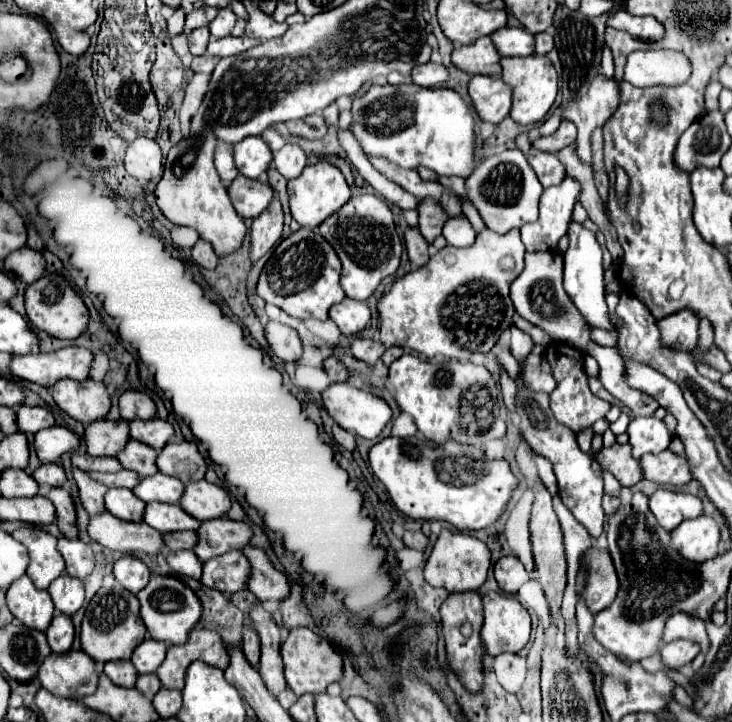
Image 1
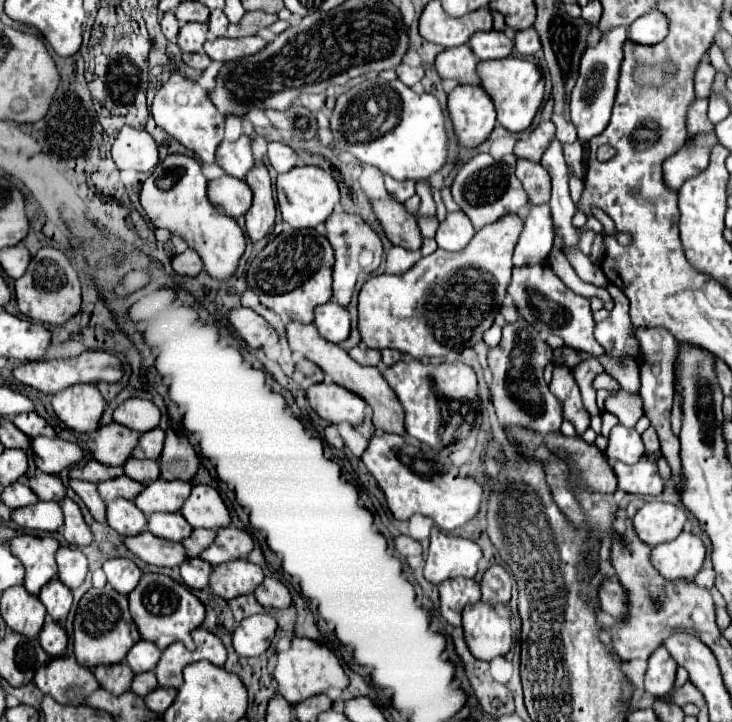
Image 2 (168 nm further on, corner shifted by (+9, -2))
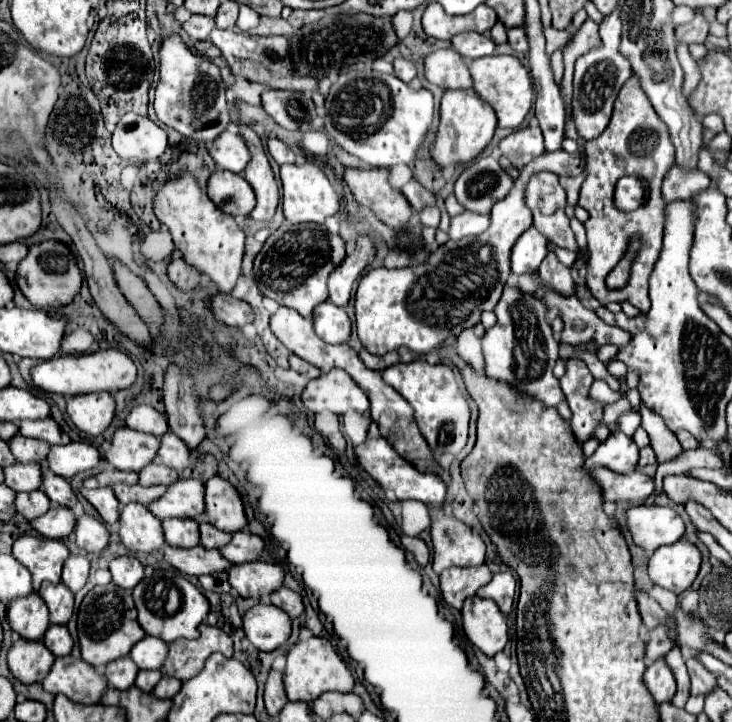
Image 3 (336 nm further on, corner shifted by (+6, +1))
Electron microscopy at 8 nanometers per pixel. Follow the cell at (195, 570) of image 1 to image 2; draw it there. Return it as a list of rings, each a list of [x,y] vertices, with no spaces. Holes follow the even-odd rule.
[[[191,557],[191,559],[183,561],[183,565],[179,565],[181,579],[191,589],[207,589],[211,569],[213,569],[211,563],[203,561],[199,557]]]

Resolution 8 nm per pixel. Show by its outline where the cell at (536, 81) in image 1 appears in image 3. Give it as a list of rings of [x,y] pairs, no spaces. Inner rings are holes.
[[[484,56],[484,58],[476,58],[468,64],[472,80],[474,80],[474,90],[494,108],[496,116],[498,116],[498,126],[500,128],[518,128],[526,114],[532,108],[532,98],[534,98],[534,90],[532,90],[532,78],[530,72],[520,64],[520,60],[516,56]]]

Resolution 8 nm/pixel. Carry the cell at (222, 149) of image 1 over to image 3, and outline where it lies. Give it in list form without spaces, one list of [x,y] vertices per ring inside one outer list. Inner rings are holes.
[[[170,32],[160,44],[160,82],[156,86],[154,110],[162,124],[202,142],[212,142],[230,122],[220,68],[212,60],[192,54],[176,32]]]

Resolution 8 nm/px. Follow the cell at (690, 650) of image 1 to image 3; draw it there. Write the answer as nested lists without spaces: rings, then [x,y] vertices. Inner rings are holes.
[[[664,658],[656,660],[652,666],[646,668],[644,672],[644,684],[648,688],[648,692],[652,694],[652,698],[662,704],[662,702],[670,702],[676,694],[676,680],[672,670],[668,668],[668,664],[664,662]]]

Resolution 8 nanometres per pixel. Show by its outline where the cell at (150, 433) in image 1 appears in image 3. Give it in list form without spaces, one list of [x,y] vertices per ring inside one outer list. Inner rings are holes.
[[[166,432],[162,436],[162,444],[160,444],[160,450],[158,450],[154,462],[182,472],[194,464],[194,456],[192,456],[192,450],[176,434]]]

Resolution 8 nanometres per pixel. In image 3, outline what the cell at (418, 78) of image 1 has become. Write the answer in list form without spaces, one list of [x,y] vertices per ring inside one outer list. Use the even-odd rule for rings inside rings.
[[[396,58],[394,60],[394,74],[402,80],[402,82],[410,82],[416,76],[416,66],[410,60],[404,58]]]

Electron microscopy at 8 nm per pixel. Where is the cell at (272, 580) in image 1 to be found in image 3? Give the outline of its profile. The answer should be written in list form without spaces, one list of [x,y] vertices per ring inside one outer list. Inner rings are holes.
[[[282,586],[280,590],[276,590],[272,596],[270,596],[270,602],[278,608],[282,608],[290,618],[298,618],[302,612],[304,612],[304,604],[302,604],[302,598],[298,592]]]

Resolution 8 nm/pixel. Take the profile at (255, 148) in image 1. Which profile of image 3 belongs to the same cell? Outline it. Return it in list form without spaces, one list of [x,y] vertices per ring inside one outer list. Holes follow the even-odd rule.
[[[230,128],[224,130],[210,146],[208,154],[216,162],[216,166],[230,170],[230,172],[242,172],[246,164],[250,162],[250,150],[244,146],[244,140],[240,134]]]

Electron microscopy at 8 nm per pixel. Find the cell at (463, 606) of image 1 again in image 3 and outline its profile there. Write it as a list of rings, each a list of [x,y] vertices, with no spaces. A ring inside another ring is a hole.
[[[474,566],[474,568],[450,568],[440,574],[440,590],[446,604],[460,610],[462,602],[468,596],[474,596],[478,588],[486,586],[492,578],[488,566]]]

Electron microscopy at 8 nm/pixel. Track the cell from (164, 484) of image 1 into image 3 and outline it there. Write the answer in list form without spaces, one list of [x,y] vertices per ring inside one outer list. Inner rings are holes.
[[[178,480],[168,492],[154,500],[150,506],[152,514],[160,520],[164,518],[202,518],[204,514],[204,484],[200,480]]]

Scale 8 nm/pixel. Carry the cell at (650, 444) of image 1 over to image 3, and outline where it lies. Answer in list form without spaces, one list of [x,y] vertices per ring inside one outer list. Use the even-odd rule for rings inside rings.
[[[612,432],[596,452],[584,462],[584,468],[590,470],[592,466],[604,466],[608,470],[618,470],[626,474],[634,470],[638,464],[638,446],[630,436],[624,432]]]

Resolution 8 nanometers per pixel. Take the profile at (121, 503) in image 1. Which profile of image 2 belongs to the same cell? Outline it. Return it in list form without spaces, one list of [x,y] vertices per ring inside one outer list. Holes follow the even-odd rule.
[[[115,499],[107,501],[107,523],[119,533],[119,535],[135,535],[145,531],[145,515],[135,507],[133,501],[127,499]]]

